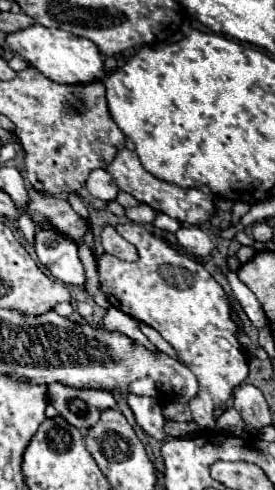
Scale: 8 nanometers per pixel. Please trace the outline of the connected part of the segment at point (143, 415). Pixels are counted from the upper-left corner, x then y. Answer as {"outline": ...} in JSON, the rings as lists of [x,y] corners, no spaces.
{"outline":[[[125,393],[127,405],[131,407],[137,425],[153,439],[163,441],[167,435],[163,431],[165,427],[165,415],[163,415],[163,407],[167,405],[165,399],[157,399],[157,397],[141,397],[135,393]]]}

